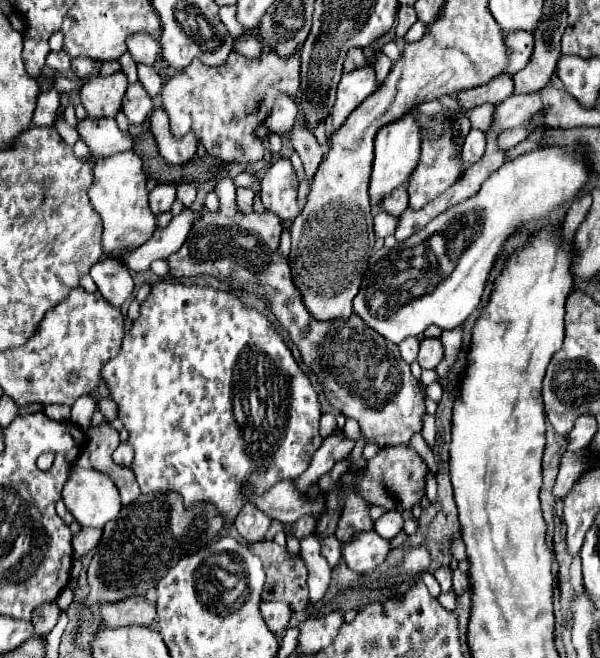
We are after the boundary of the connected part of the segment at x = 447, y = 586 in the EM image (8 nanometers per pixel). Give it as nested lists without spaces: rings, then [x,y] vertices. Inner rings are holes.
[[[439,568],[435,572],[435,578],[441,584],[443,592],[453,592],[453,586],[451,586],[451,568]]]

